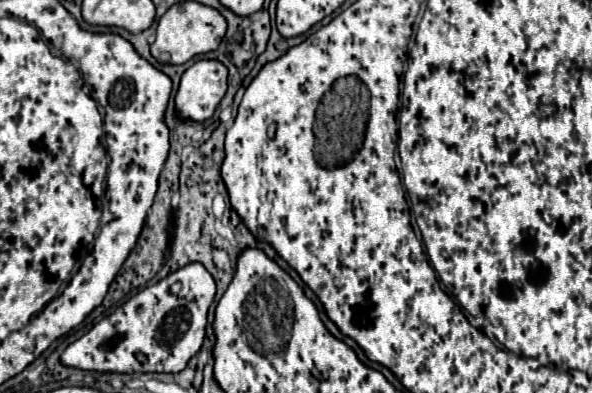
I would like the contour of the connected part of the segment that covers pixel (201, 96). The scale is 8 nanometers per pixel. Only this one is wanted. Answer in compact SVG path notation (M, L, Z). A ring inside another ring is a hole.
M199 60L181 76L175 94L179 120L203 122L213 116L227 90L227 68L217 60Z

